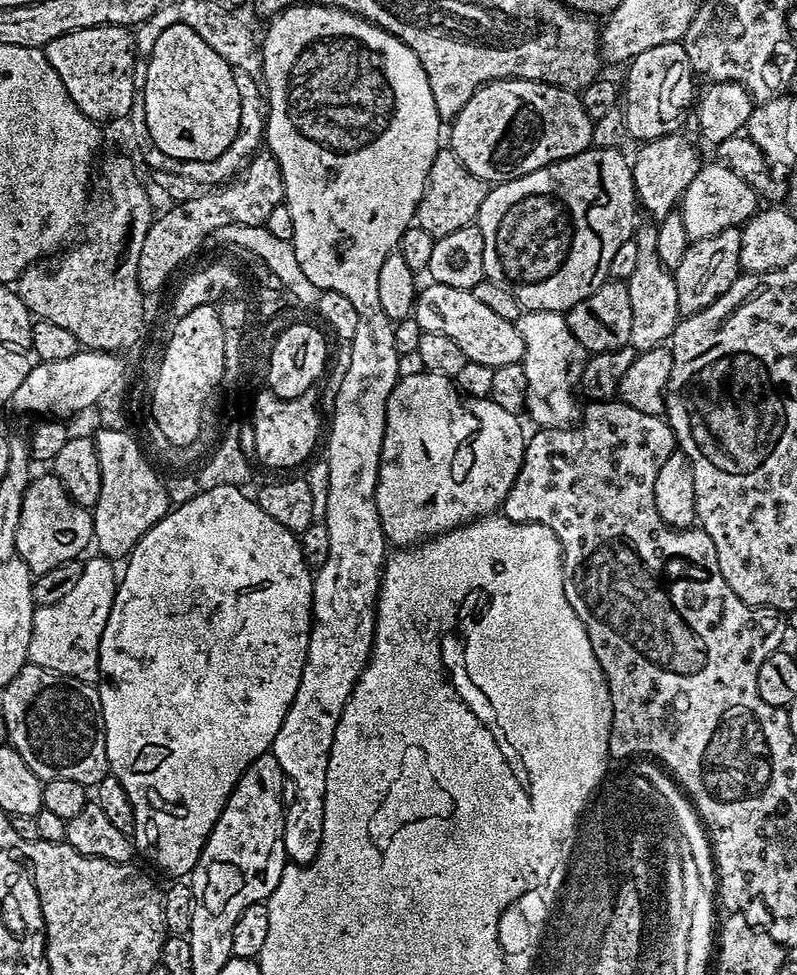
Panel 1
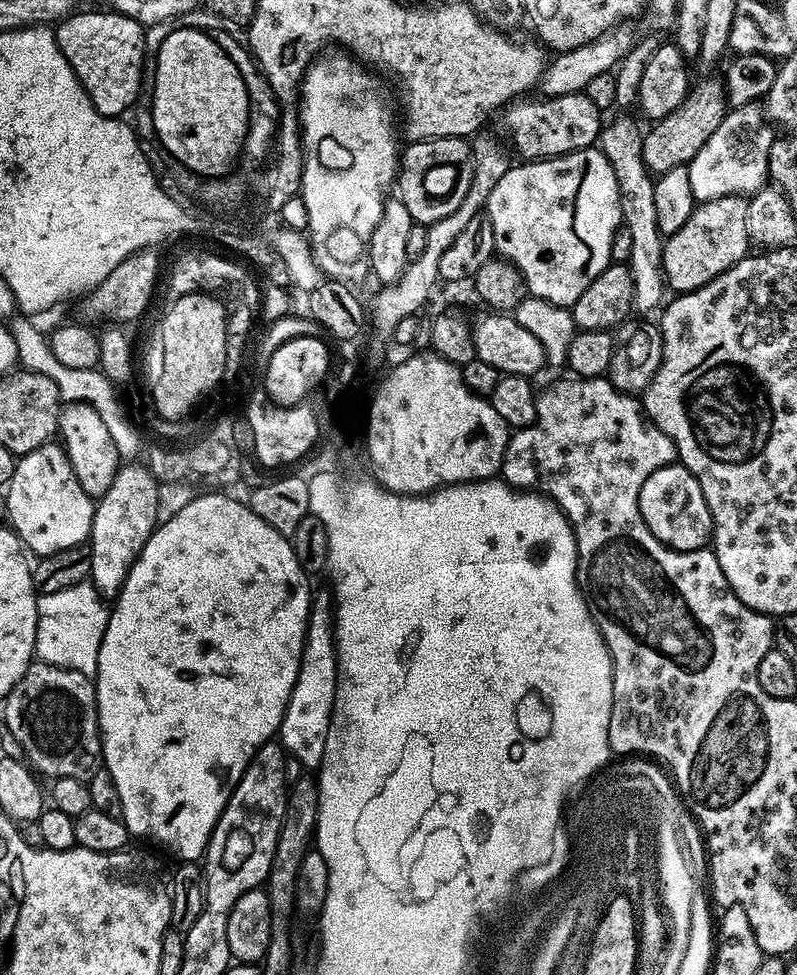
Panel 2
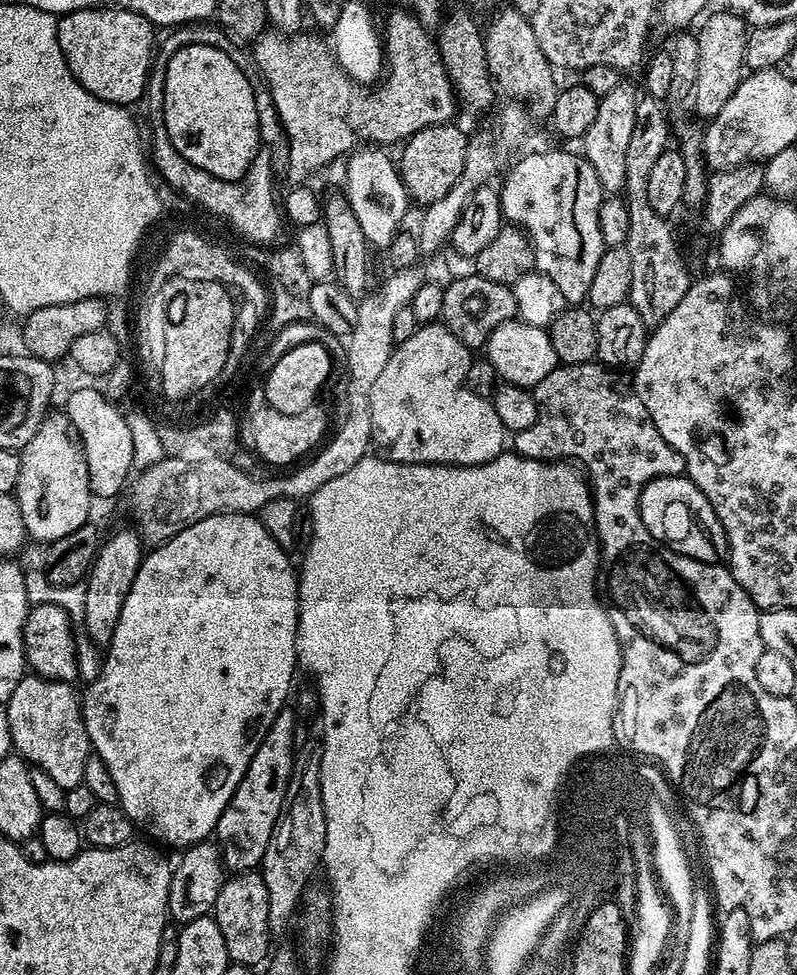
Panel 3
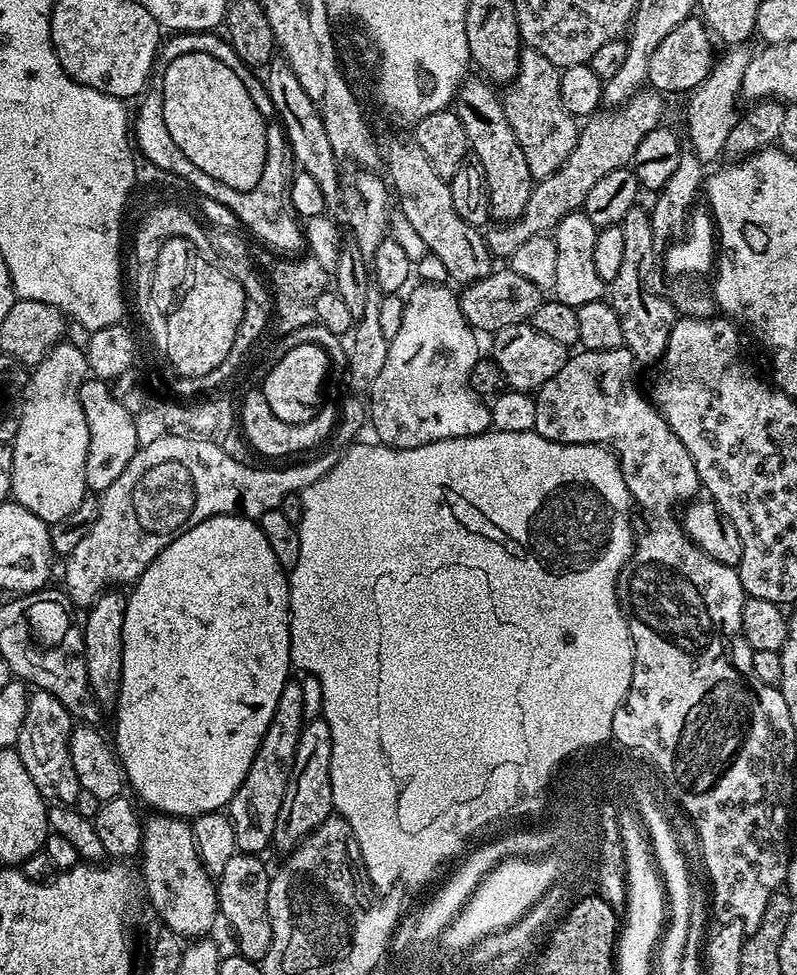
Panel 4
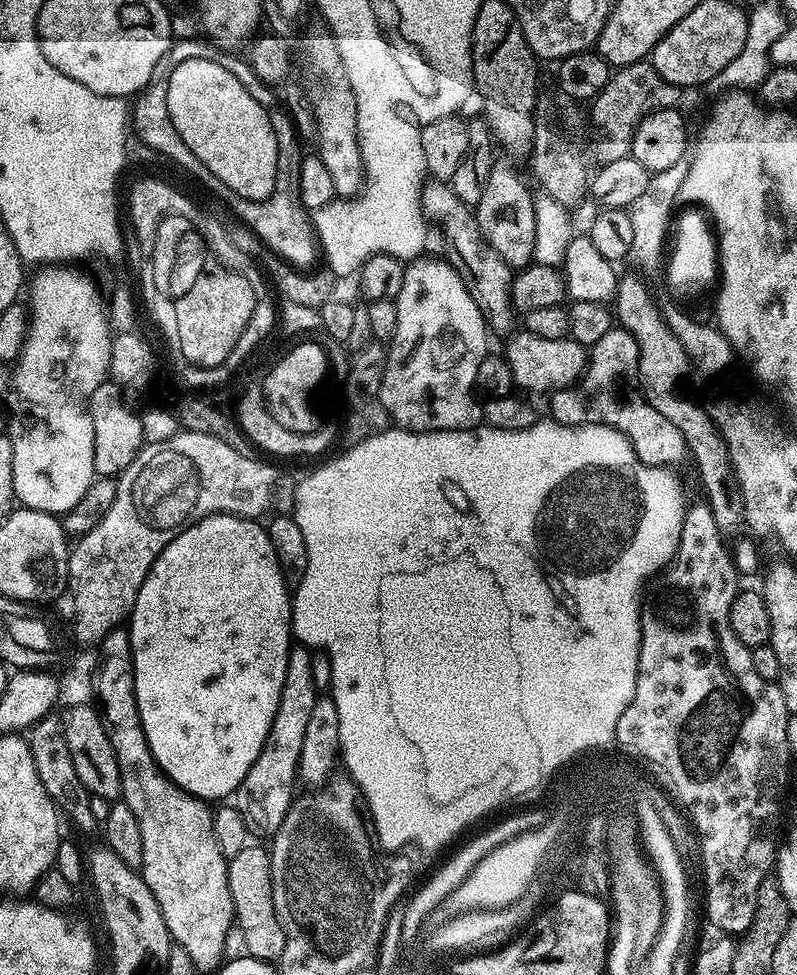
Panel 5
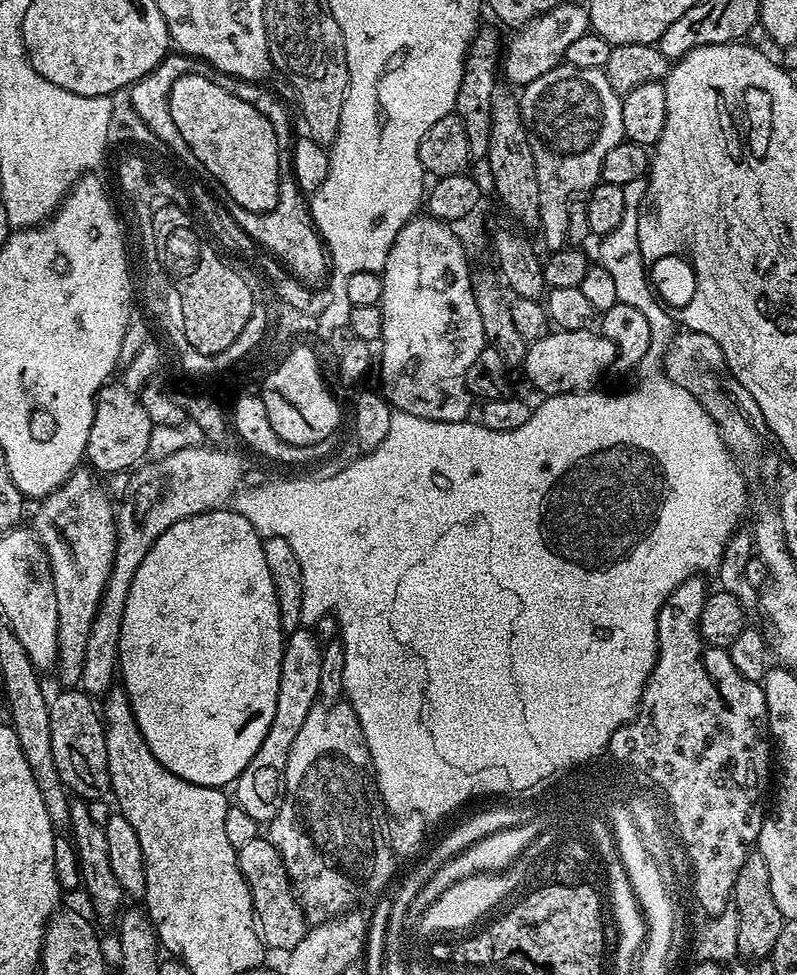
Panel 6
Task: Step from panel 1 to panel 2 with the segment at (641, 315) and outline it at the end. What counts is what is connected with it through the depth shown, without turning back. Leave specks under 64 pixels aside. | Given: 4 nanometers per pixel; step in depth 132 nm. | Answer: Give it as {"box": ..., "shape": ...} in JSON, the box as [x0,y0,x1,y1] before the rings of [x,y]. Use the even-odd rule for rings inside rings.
{"box":[598,114,666,313],"shape":[[[620,114],[617,120],[603,125],[598,137],[598,147],[610,162],[614,170],[614,178],[618,178],[618,194],[620,195],[620,214],[623,227],[630,230],[630,258],[626,261],[632,272],[634,282],[635,311],[655,313],[665,303],[666,281],[664,279],[664,240],[658,230],[658,214],[654,214],[654,180],[642,158],[644,137],[628,114]],[[657,307],[657,308],[656,308]],[[656,308],[656,309],[655,309]]]}

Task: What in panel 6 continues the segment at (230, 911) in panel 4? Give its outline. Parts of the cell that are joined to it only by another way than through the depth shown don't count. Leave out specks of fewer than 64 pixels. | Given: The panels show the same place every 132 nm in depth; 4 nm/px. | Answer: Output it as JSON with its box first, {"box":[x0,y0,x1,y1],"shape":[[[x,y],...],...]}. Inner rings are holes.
{"box":[236,838,310,954],"shape":[[[257,838],[254,842],[249,842],[247,846],[239,848],[236,857],[238,866],[250,886],[252,911],[256,918],[260,939],[269,949],[277,948],[281,954],[291,952],[292,948],[302,942],[310,930],[310,925],[304,917],[302,906],[296,901],[296,891],[292,888],[282,854],[275,848],[271,840]]]}

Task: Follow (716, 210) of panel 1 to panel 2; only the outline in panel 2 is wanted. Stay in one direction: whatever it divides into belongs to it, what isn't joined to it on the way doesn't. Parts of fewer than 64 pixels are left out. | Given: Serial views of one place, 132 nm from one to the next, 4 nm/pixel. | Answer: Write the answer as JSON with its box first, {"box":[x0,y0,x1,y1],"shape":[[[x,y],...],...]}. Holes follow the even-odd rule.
{"box":[686,104,774,203],"shape":[[[757,104],[732,108],[724,115],[718,129],[686,166],[693,196],[699,203],[728,196],[753,196],[767,185],[768,156],[774,139],[773,129],[764,121],[763,109]]]}

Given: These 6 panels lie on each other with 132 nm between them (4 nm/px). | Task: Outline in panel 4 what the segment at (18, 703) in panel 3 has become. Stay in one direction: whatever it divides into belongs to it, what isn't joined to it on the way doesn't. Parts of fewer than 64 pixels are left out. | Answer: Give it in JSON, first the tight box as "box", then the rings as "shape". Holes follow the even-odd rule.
{"box":[14,691,82,805],"shape":[[[37,691],[31,701],[26,718],[22,722],[20,737],[14,745],[22,758],[34,786],[38,786],[45,801],[57,804],[75,805],[82,791],[78,774],[74,774],[74,762],[70,758],[70,738],[74,727],[74,717],[49,692]]]}

